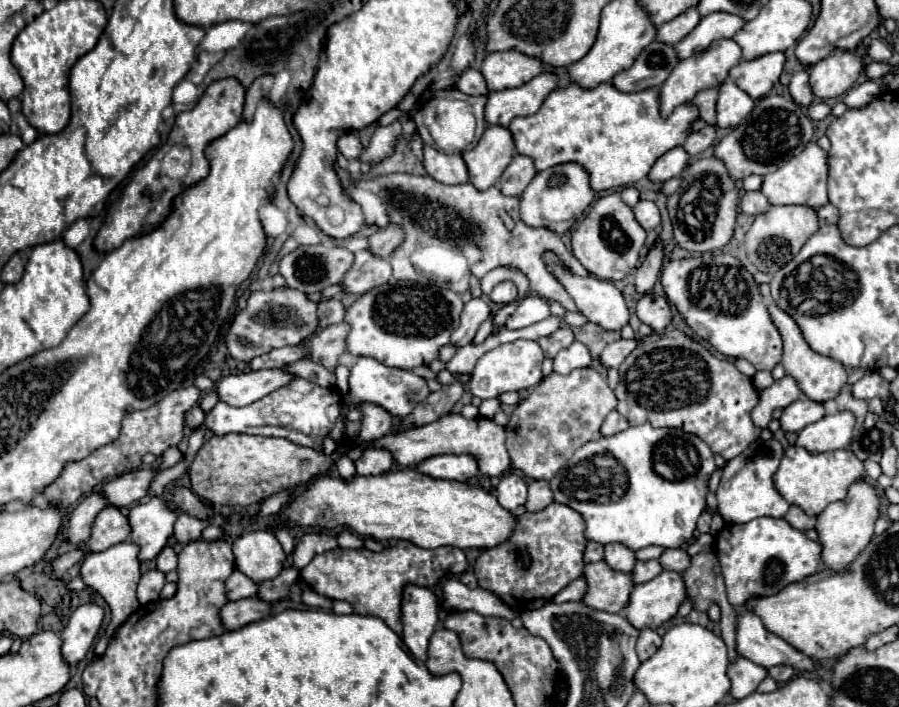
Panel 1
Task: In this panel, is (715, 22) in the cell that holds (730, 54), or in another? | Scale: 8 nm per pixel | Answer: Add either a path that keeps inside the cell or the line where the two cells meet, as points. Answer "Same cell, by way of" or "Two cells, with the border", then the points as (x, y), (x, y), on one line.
Two cells, with the border (679, 61), (683, 61), (688, 57), (693, 57), (696, 53), (708, 49), (708, 47), (710, 47), (710, 45), (713, 45), (716, 41), (732, 38)

